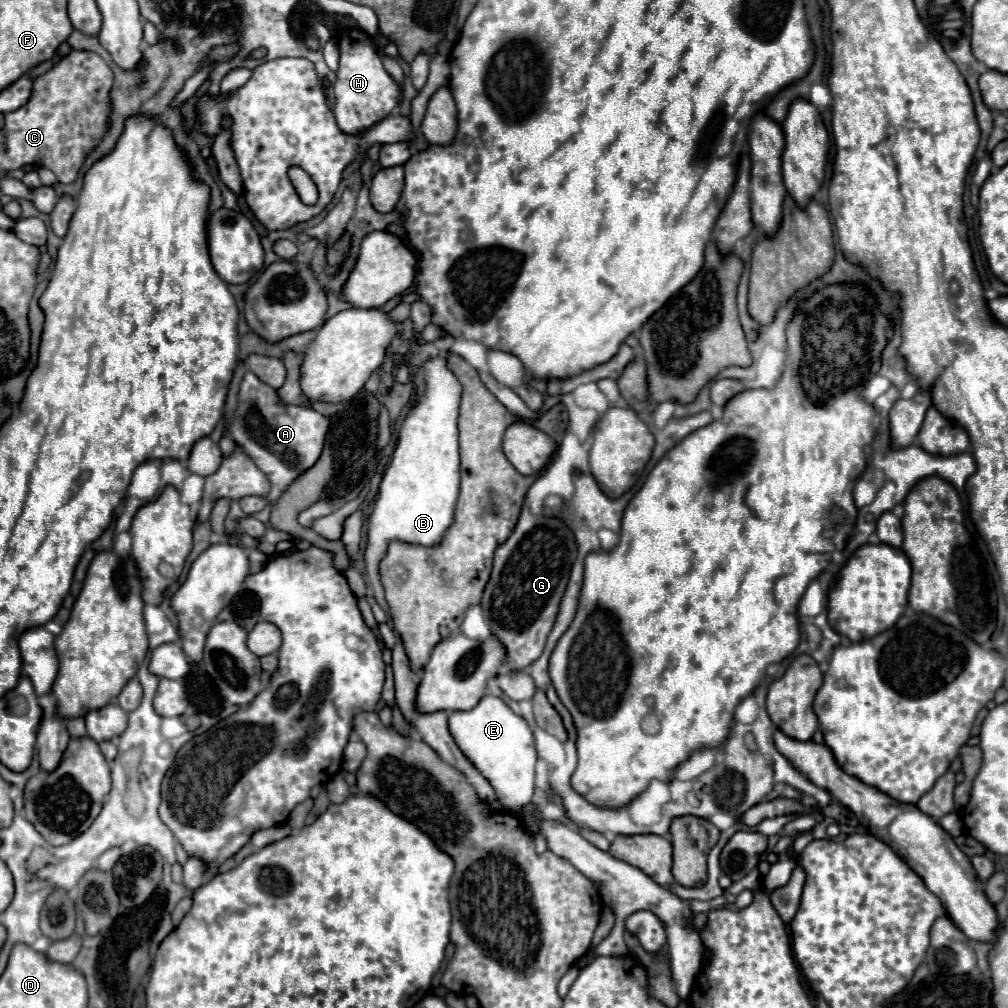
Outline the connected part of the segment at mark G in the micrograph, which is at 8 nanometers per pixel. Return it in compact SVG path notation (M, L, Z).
M528 507L522 509L508 541L496 549L494 569L480 605L490 621L490 631L508 651L508 669L526 669L540 657L548 631L554 627L576 555L578 547L568 523L548 509L530 513Z

